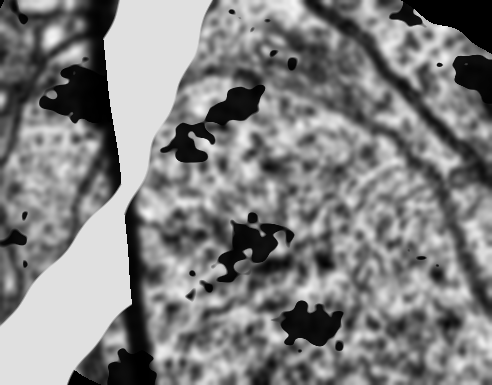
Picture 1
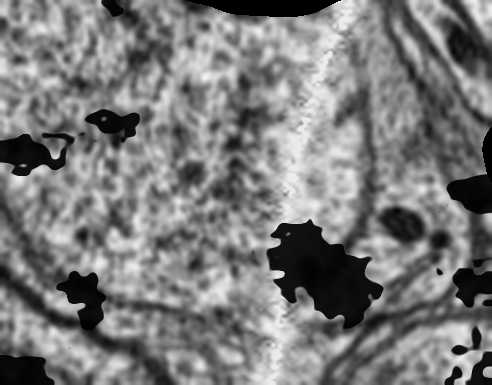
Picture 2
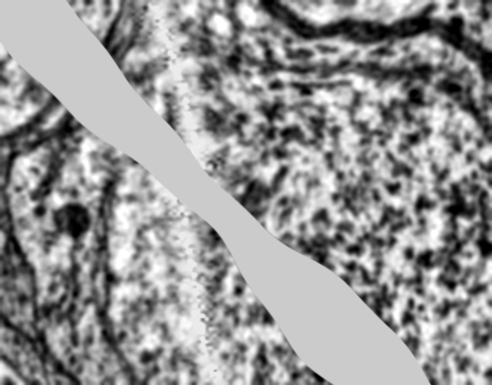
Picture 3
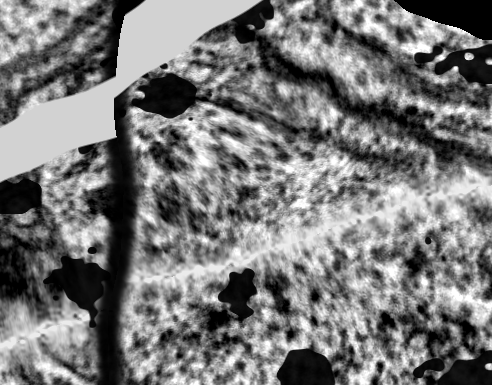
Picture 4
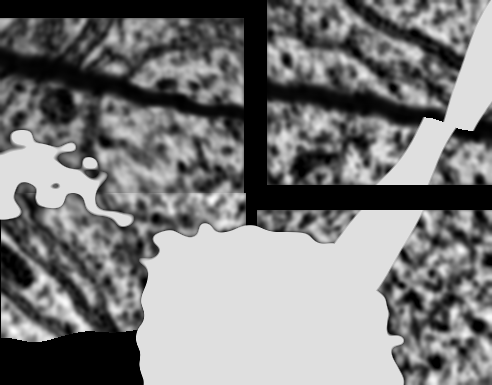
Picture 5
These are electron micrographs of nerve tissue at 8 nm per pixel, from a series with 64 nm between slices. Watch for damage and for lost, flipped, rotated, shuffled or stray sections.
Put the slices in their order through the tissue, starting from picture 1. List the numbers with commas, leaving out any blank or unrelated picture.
1, 5, 2, 3, 4

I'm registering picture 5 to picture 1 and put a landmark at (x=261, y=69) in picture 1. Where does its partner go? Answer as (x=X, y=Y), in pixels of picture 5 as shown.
(x=193, y=31)

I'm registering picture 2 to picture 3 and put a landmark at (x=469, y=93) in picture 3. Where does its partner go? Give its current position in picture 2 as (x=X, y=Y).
(x=25, y=248)

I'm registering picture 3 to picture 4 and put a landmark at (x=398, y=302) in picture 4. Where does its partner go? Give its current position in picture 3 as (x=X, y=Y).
(x=437, y=243)

